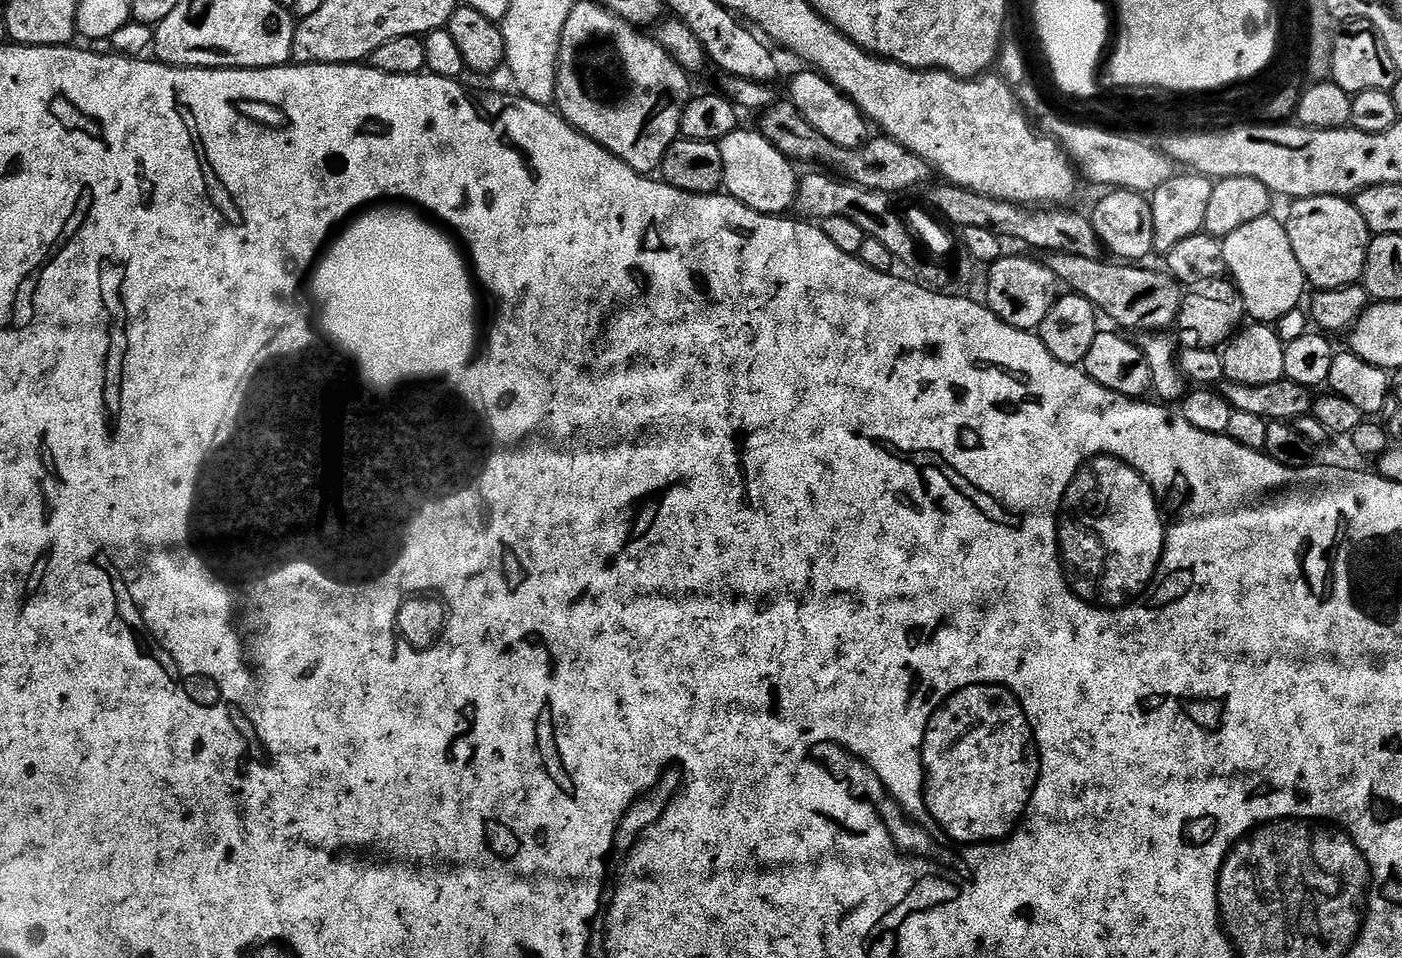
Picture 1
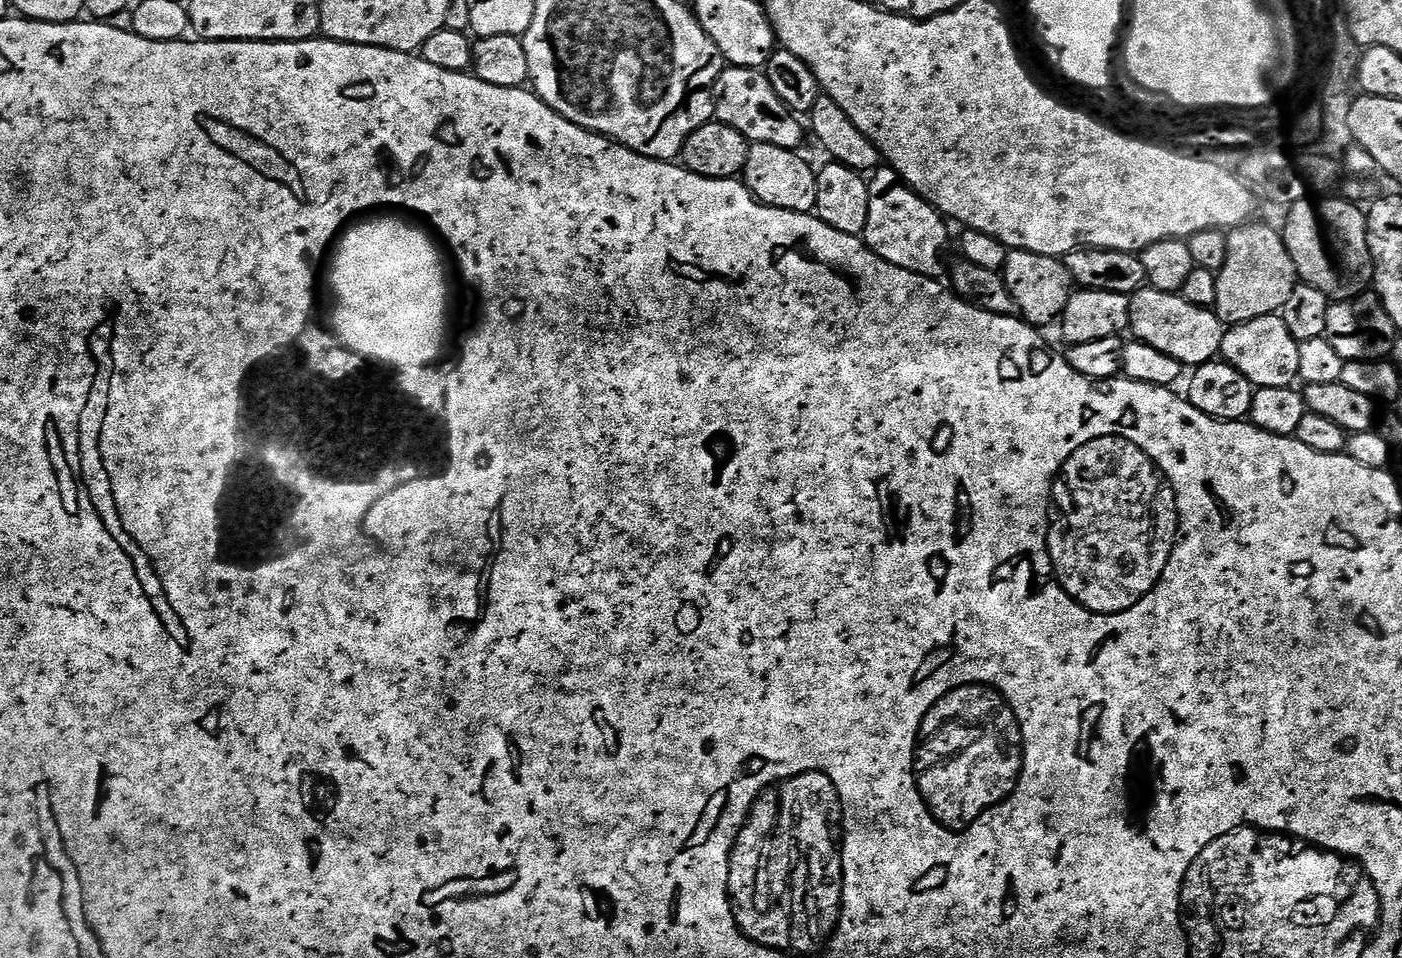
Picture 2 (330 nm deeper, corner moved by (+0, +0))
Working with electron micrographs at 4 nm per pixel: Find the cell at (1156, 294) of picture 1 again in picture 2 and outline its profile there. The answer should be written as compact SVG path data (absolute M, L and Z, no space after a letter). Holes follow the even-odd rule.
M1151 286L1140 288L1137 292L1131 293L1132 302L1132 323L1130 332L1139 343L1154 346L1154 350L1162 350L1162 354L1170 354L1180 365L1199 366L1211 364L1220 356L1220 347L1224 341L1226 325L1211 307L1203 308L1200 304L1195 304L1192 300L1187 300L1184 294L1175 292L1163 292Z

